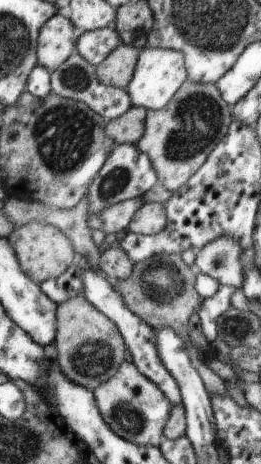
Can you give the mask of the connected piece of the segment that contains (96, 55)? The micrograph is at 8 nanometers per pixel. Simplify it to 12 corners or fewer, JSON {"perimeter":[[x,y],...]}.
{"perimeter":[[115,29],[82,32],[76,51],[97,66],[122,40]]}

